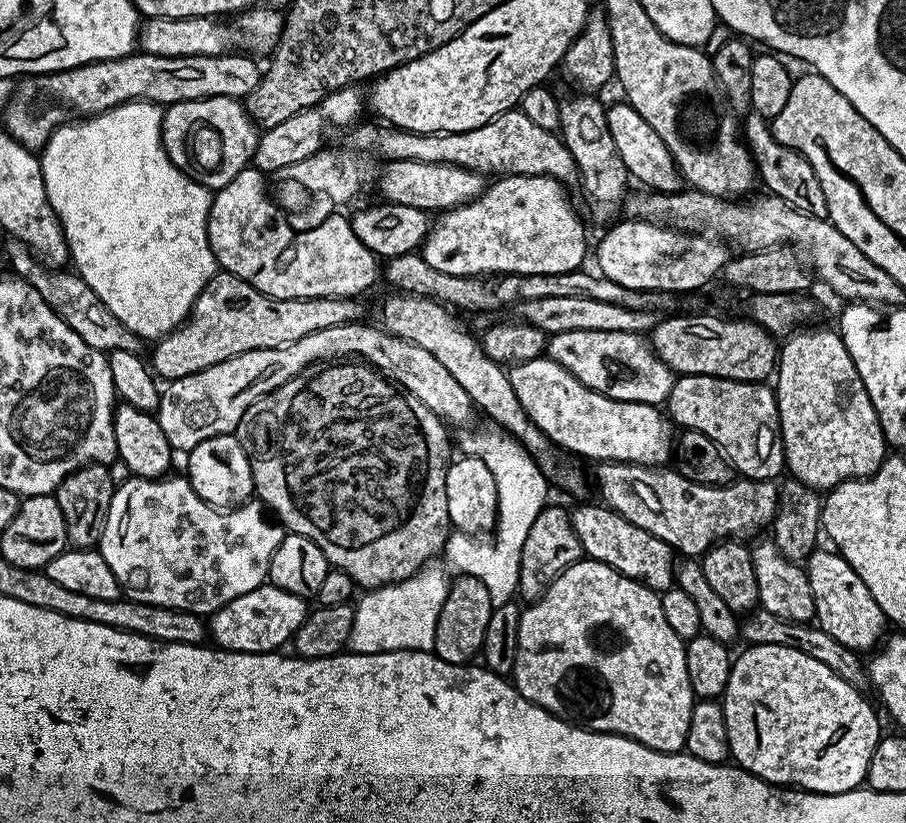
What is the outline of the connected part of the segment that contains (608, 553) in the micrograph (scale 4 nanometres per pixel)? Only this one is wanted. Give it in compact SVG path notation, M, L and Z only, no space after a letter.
M580 502L576 509L571 509L570 515L572 525L574 526L574 534L578 534L578 542L582 549L583 555L589 560L597 560L606 566L610 566L614 570L618 570L626 578L637 580L639 584L644 584L651 588L657 594L663 594L673 587L674 584L674 560L672 564L672 556L674 550L666 542L662 542L662 538L658 538L654 534L650 534L646 530L642 530L638 526L634 526L626 518L622 518L618 513L600 504L584 504L588 502Z

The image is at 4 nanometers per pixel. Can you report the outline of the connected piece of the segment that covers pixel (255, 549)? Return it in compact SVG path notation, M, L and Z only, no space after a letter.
M165 475L159 480L147 480L141 476L132 476L125 484L117 487L115 494L112 495L110 510L106 514L106 526L102 530L102 538L100 539L98 550L102 554L106 566L110 566L110 570L114 570L114 578L118 578L120 591L127 599L146 602L154 606L186 610L187 612L196 613L197 616L207 618L212 613L217 612L222 606L226 606L226 602L234 602L234 598L242 598L242 594L250 594L250 590L254 590L267 581L270 558L274 558L274 550L278 550L278 546L284 541L286 532L279 523L269 519L265 509L259 503L245 502L239 506L221 510L214 507L213 504L207 504L202 498L198 498L198 494L192 489L192 484L188 481L187 475L172 475Z

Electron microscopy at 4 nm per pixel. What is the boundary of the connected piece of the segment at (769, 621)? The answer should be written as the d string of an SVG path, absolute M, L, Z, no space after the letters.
M757 607L743 617L740 625L740 636L743 639L748 639L749 645L790 646L790 650L802 650L802 654L810 654L810 658L822 662L822 666L830 666L830 670L834 670L834 674L838 674L838 678L842 678L847 684L857 688L859 692L867 693L869 691L868 669L861 653L854 648L842 646L842 642L830 638L830 634L826 634L826 630L822 630L815 623L790 622L770 614L762 607Z

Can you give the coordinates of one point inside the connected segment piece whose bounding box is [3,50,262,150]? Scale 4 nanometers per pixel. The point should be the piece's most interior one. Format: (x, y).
(39, 107)

